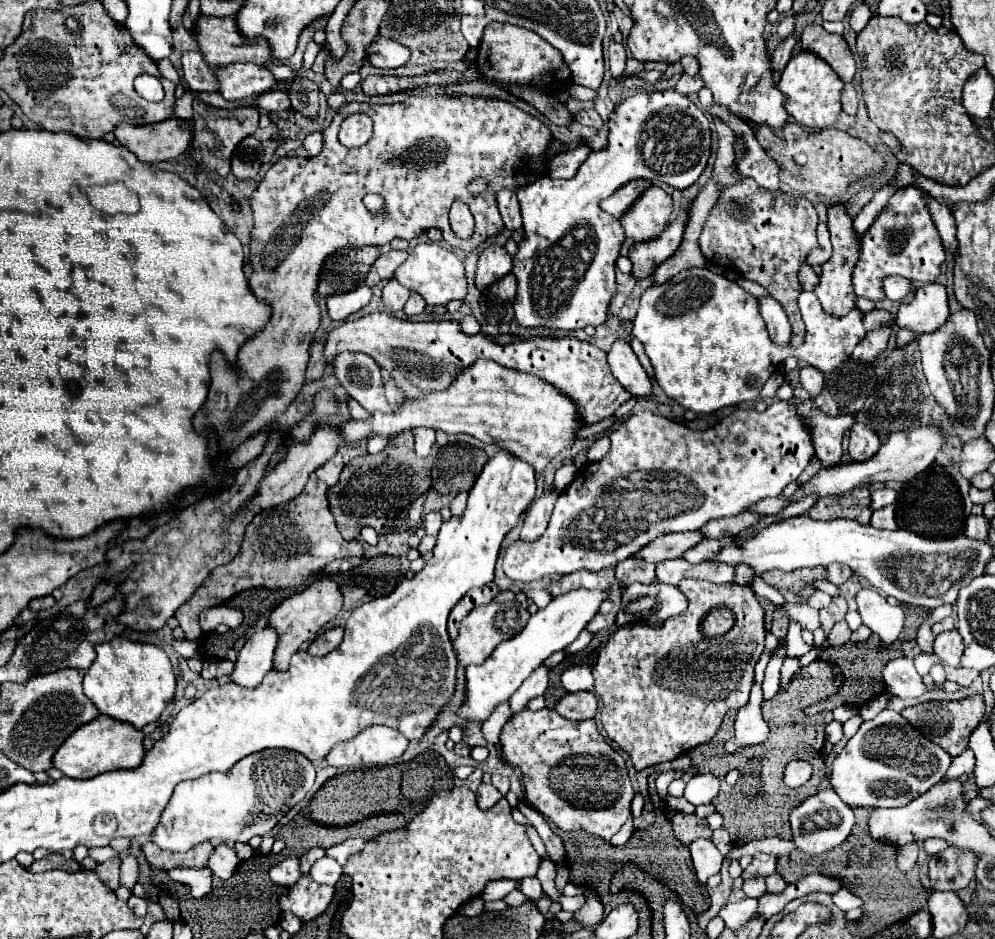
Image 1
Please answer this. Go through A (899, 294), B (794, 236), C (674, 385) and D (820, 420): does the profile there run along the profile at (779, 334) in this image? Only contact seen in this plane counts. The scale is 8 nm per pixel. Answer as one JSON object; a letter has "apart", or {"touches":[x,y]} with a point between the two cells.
{"A":"apart","B":{"touches":[786,315]},"C":{"touches":[767,328]},"D":"apart"}

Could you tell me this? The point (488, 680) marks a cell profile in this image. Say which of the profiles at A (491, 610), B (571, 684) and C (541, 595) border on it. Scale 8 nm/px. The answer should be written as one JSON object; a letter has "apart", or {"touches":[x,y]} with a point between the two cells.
{"A":{"touches":[500,644]},"B":"apart","C":{"touches":[547,605]}}

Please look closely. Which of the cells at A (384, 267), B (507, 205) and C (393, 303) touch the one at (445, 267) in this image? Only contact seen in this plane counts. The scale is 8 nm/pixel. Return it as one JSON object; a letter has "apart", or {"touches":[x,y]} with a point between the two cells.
{"A":{"touches":[402,264]},"B":"apart","C":{"touches":[401,283]}}

